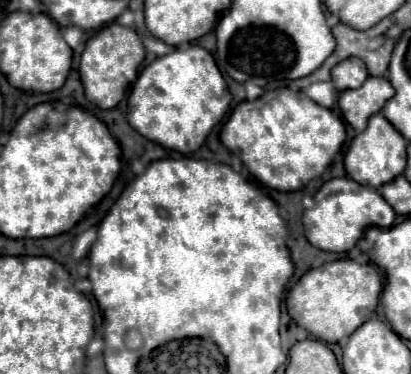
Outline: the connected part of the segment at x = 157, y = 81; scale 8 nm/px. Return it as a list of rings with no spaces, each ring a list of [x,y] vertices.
[[[187,45],[169,55],[157,57],[141,71],[129,95],[127,119],[129,125],[149,141],[179,153],[193,153],[205,143],[211,129],[225,117],[229,105],[231,93],[215,65],[213,55],[199,45]]]

